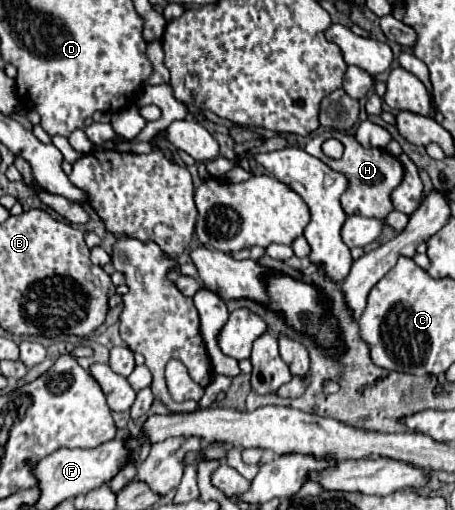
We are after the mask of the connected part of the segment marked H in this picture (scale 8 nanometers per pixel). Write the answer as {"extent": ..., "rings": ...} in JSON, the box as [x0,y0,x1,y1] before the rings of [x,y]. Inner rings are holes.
{"extent":[305,129,403,221],"rings":[[[327,129],[327,131],[315,135],[305,145],[305,151],[309,155],[321,159],[333,171],[343,173],[347,177],[347,191],[341,195],[341,207],[343,207],[343,211],[347,215],[363,215],[363,217],[373,217],[373,219],[379,219],[379,221],[387,219],[387,215],[393,211],[393,203],[391,203],[389,195],[403,179],[403,167],[393,155],[389,155],[389,153],[385,153],[381,149],[365,149],[365,147],[361,147],[357,143],[357,139],[351,133],[335,131],[335,129]],[[329,137],[335,137],[345,145],[345,153],[343,153],[341,159],[331,159],[321,151],[321,143],[325,139],[329,139]]]}

